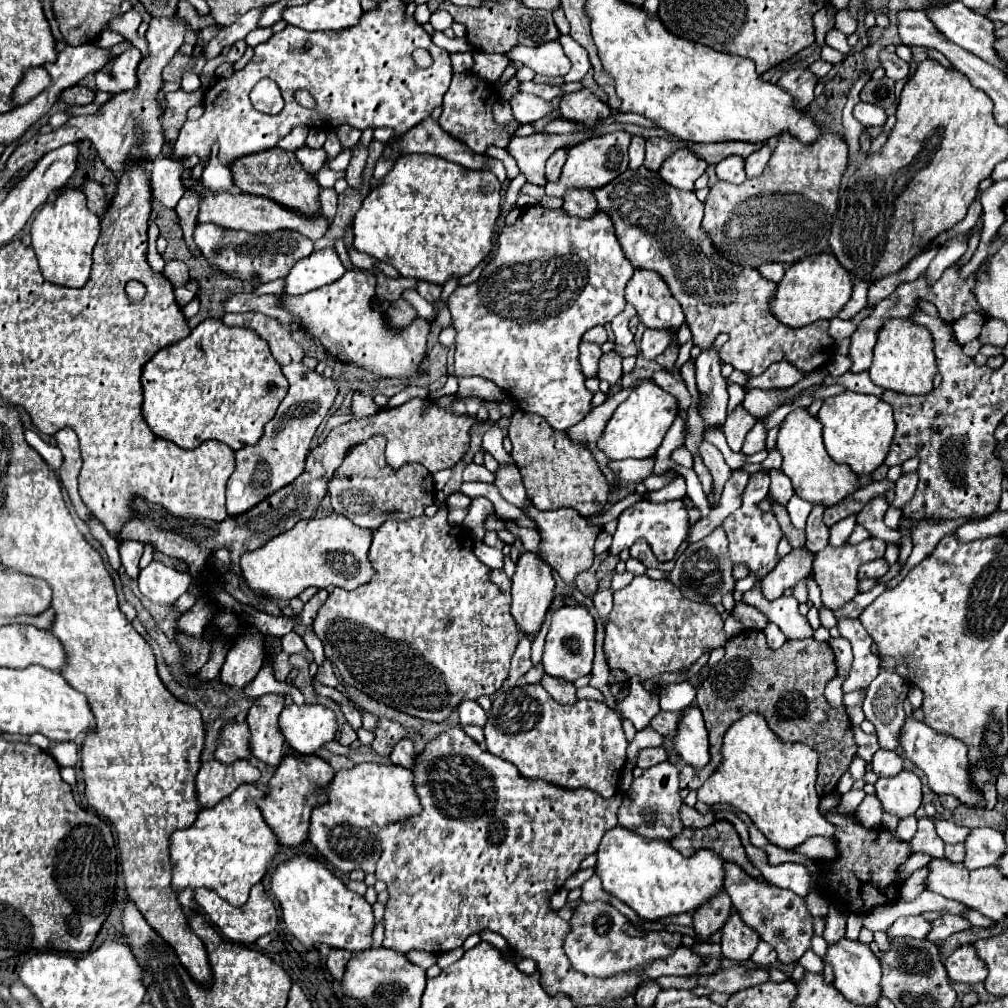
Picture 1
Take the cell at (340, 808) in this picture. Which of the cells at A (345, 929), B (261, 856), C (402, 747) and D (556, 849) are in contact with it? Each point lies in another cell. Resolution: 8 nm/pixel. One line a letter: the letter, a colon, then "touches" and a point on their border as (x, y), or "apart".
A: touches (326, 862)
B: apart
C: touches (402, 766)
D: touches (409, 816)

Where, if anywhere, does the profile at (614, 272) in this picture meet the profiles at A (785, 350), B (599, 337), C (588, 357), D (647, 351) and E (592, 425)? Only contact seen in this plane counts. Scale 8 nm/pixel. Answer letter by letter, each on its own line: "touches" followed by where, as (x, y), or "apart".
A: touches (617, 238)
B: touches (590, 328)
C: touches (579, 362)
D: apart
E: touches (580, 421)

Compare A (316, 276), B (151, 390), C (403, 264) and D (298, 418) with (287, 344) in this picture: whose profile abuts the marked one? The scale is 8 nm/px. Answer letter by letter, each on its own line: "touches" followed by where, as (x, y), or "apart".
A: apart
B: touches (258, 336)
C: apart
D: touches (291, 363)

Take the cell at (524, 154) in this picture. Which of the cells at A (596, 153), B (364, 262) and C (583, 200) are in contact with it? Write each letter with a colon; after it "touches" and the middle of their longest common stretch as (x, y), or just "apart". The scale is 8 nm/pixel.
A: touches (579, 142)
B: apart
C: apart

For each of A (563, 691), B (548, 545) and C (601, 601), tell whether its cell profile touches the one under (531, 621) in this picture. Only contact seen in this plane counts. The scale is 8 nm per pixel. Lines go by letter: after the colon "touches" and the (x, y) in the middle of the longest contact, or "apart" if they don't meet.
A: apart
B: touches (546, 561)
C: apart

